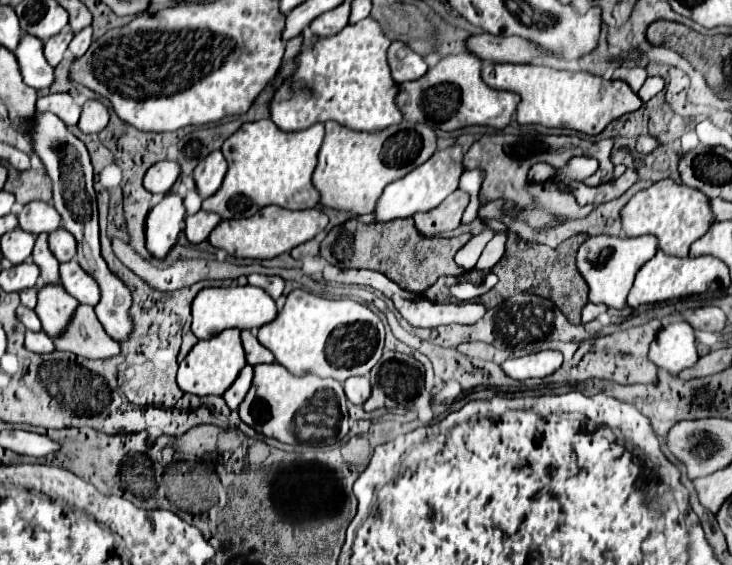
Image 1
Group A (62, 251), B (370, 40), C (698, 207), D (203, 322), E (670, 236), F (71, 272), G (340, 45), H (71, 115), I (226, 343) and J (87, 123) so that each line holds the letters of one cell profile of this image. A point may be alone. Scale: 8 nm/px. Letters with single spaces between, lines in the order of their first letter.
A
B G
C E
D
F
H
I
J

